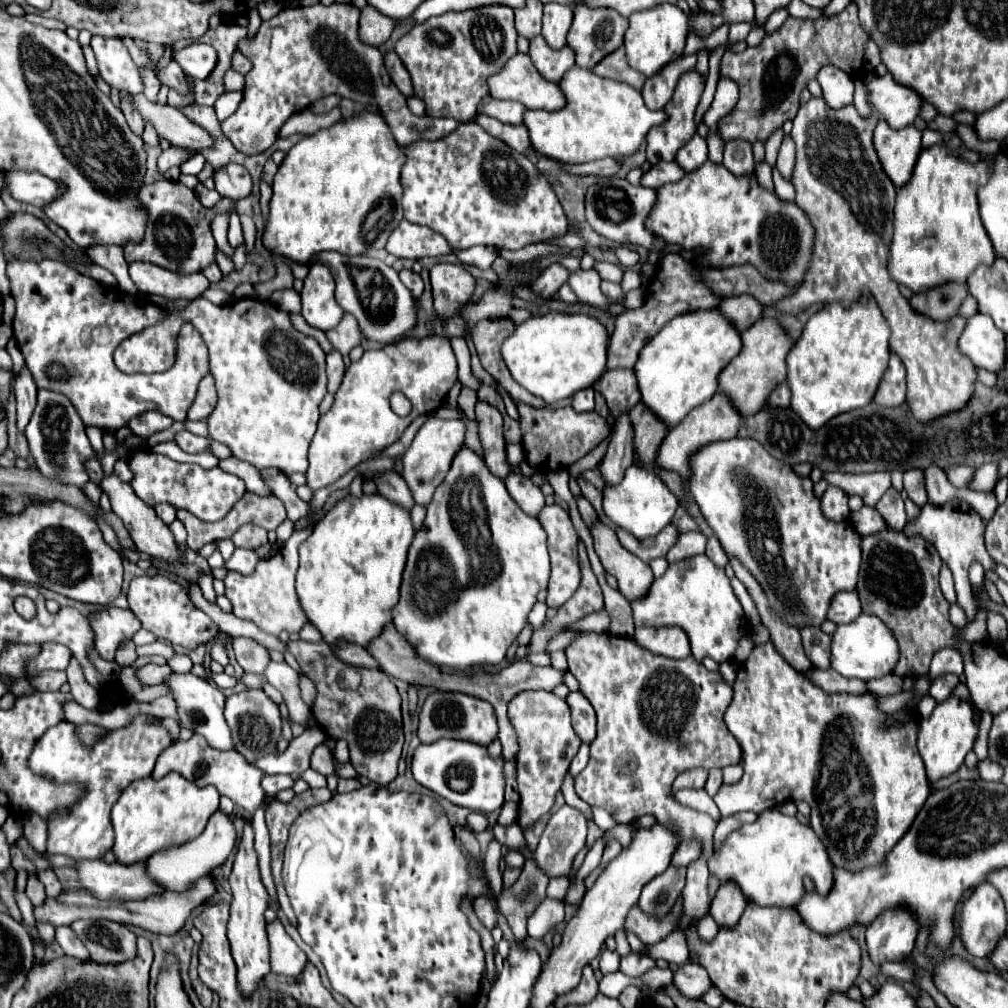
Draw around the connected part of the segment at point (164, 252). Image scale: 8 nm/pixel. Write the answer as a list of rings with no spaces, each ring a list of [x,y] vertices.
[[[161,180],[143,186],[139,198],[149,210],[149,222],[143,242],[141,244],[129,242],[123,248],[125,260],[129,264],[139,260],[139,262],[157,264],[177,274],[193,274],[215,262],[215,240],[211,234],[211,218],[219,212],[233,210],[233,200],[221,198],[221,202],[215,208],[205,208],[193,190],[171,180]]]

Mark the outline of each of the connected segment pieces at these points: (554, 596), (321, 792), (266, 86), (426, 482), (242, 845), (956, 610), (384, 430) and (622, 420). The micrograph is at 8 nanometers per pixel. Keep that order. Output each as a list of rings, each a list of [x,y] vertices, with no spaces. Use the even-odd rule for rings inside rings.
[[[557,504],[545,506],[537,514],[537,520],[539,520],[539,524],[543,526],[543,530],[547,534],[547,548],[549,548],[549,558],[551,558],[551,578],[549,578],[549,586],[547,586],[545,604],[549,608],[559,608],[573,596],[573,592],[579,588],[579,582],[581,582],[581,570],[579,570],[579,558],[577,558],[579,536],[575,532],[573,524],[571,524],[569,512],[563,510]]]
[[[319,788],[319,790],[307,790],[299,796],[295,796],[291,802],[279,802],[277,798],[273,798],[267,806],[267,828],[271,832],[271,872],[273,872],[273,882],[275,882],[275,890],[277,890],[277,898],[281,904],[281,910],[285,912],[285,916],[289,918],[289,922],[295,926],[295,914],[293,908],[289,904],[289,898],[285,894],[283,888],[283,880],[281,880],[281,864],[283,864],[283,848],[287,842],[287,832],[289,826],[297,820],[297,816],[307,810],[313,804],[323,804],[331,798],[333,794],[329,792],[329,788]]]
[[[335,2],[331,6],[323,6],[323,4],[293,6],[293,8],[281,10],[275,18],[263,22],[253,40],[245,38],[239,42],[239,52],[253,62],[253,70],[245,76],[247,82],[245,82],[243,100],[239,108],[227,120],[221,122],[223,134],[233,142],[237,150],[245,154],[261,154],[263,150],[275,144],[281,126],[287,122],[291,114],[309,108],[315,100],[325,98],[329,94],[339,94],[343,98],[363,104],[365,108],[377,106],[377,110],[389,122],[393,138],[401,146],[407,146],[417,140],[439,140],[457,128],[459,122],[451,118],[429,118],[429,116],[419,118],[409,112],[407,98],[397,90],[397,86],[393,86],[383,66],[383,54],[379,52],[379,48],[365,46],[357,38],[357,22],[359,22],[359,10],[341,2]]]
[[[431,416],[417,432],[413,444],[403,456],[403,478],[409,484],[413,498],[419,506],[427,506],[437,490],[437,486],[443,482],[445,474],[449,472],[451,460],[457,454],[457,450],[463,446],[465,440],[465,422],[463,420],[441,420]]]
[[[245,822],[241,840],[237,844],[237,854],[233,862],[233,870],[229,876],[231,892],[233,892],[233,902],[231,902],[231,918],[227,926],[227,936],[231,942],[231,956],[237,966],[237,984],[239,992],[243,996],[251,996],[261,980],[269,974],[269,942],[267,942],[267,932],[265,932],[265,918],[263,912],[267,910],[267,890],[261,882],[259,876],[259,866],[257,866],[257,852],[253,848],[253,828],[251,822]]]
[[[953,604],[953,606],[949,608],[949,620],[951,620],[951,624],[953,624],[953,626],[957,626],[957,628],[963,628],[963,626],[967,624],[965,612],[963,612],[957,604]]]
[[[427,336],[421,340],[405,338],[391,346],[367,350],[361,360],[349,364],[331,410],[319,420],[317,434],[309,448],[307,486],[317,492],[319,488],[339,480],[361,462],[373,460],[387,446],[397,442],[417,416],[439,410],[455,382],[457,360],[449,338],[445,336]],[[395,390],[403,392],[413,404],[411,414],[405,418],[399,418],[389,408],[389,396]]]
[[[621,414],[613,424],[613,436],[603,456],[599,470],[607,484],[621,482],[627,466],[633,464],[633,426],[629,422],[629,414]]]

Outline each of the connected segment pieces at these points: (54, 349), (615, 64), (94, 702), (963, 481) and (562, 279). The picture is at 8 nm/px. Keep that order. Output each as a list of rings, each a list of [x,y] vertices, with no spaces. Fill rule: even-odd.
[[[49,258],[41,262],[7,262],[7,278],[11,282],[11,296],[17,302],[13,334],[25,364],[39,388],[61,392],[75,404],[85,426],[119,430],[133,416],[147,410],[159,410],[179,422],[185,420],[195,400],[197,384],[209,374],[207,348],[193,326],[183,324],[177,338],[177,362],[171,370],[161,374],[123,374],[113,362],[115,348],[131,335],[161,322],[167,316],[165,312],[153,304],[135,302],[123,290],[103,286]],[[51,362],[63,366],[63,380],[49,378],[47,368]]]
[[[621,46],[619,50],[615,50],[613,54],[609,54],[607,58],[603,58],[595,68],[593,72],[601,78],[609,78],[609,80],[617,80],[617,82],[625,82],[629,86],[633,86],[635,90],[641,90],[643,84],[645,84],[645,76],[639,74],[637,70],[633,70],[629,64],[627,64],[627,58],[625,58],[625,48]]]
[[[71,658],[71,664],[69,664],[69,668],[67,668],[67,678],[69,678],[71,694],[75,696],[75,700],[77,700],[83,708],[95,710],[95,708],[99,706],[101,696],[99,696],[99,692],[97,692],[93,686],[89,686],[89,684],[85,682],[85,678],[83,678],[83,674],[81,674],[81,668],[79,668],[79,664],[77,664],[75,658]]]
[[[955,465],[946,470],[946,475],[953,486],[956,488],[967,489],[974,471],[975,468],[970,466]]]
[[[555,262],[553,266],[549,266],[531,286],[531,290],[543,298],[553,298],[557,294],[557,290],[567,282],[569,278],[569,270],[563,268],[559,262]]]

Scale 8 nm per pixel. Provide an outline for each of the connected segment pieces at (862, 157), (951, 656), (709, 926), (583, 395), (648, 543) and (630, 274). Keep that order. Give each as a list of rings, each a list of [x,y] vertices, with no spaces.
[[[811,98],[807,104],[799,108],[799,114],[793,120],[793,132],[791,132],[791,138],[797,146],[793,186],[797,192],[797,198],[795,198],[797,206],[805,210],[811,226],[815,226],[815,242],[813,242],[813,258],[809,262],[809,270],[805,272],[805,282],[793,296],[781,300],[775,308],[787,314],[797,314],[799,310],[815,303],[839,302],[845,308],[849,308],[865,292],[869,292],[873,300],[877,302],[877,306],[881,308],[891,328],[889,348],[901,358],[907,370],[907,406],[919,422],[933,422],[933,418],[941,418],[941,414],[963,410],[969,404],[969,398],[975,392],[977,368],[963,352],[959,352],[959,346],[957,346],[957,340],[961,336],[961,330],[967,324],[967,318],[953,316],[947,322],[933,322],[931,318],[913,312],[909,302],[901,296],[897,282],[889,278],[887,254],[889,254],[889,242],[893,236],[895,186],[889,182],[889,178],[881,170],[877,152],[873,148],[873,128],[877,120],[879,118],[875,112],[871,114],[869,120],[859,118],[853,106],[833,110],[823,102],[823,98]]]
[[[945,648],[943,652],[937,652],[933,656],[933,662],[931,662],[931,680],[937,674],[943,674],[943,672],[953,672],[957,676],[963,674],[963,658],[961,658],[961,652],[957,648]]]
[[[711,916],[703,918],[701,924],[697,926],[697,934],[699,934],[705,942],[711,942],[711,940],[717,936],[717,930],[719,930],[719,926],[715,924],[715,920],[713,920]]]
[[[593,388],[579,390],[573,396],[573,410],[577,410],[577,412],[591,412],[593,406],[595,406],[595,402],[593,402]]]
[[[669,524],[661,530],[661,534],[653,536],[653,538],[645,538],[645,540],[637,540],[627,530],[617,528],[617,538],[619,538],[621,546],[625,546],[625,550],[635,554],[643,562],[651,562],[653,558],[665,556],[669,552],[669,548],[677,542],[677,528]]]
[[[631,269],[626,270],[620,285],[624,293],[624,297],[620,304],[623,304],[626,294],[629,292],[629,290],[634,290],[641,287],[642,279],[640,273]]]

